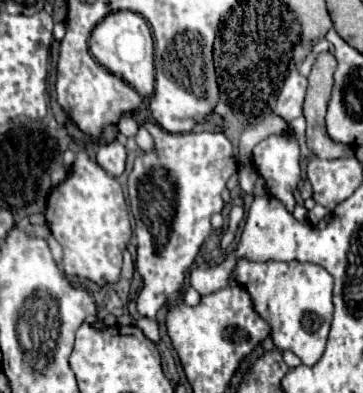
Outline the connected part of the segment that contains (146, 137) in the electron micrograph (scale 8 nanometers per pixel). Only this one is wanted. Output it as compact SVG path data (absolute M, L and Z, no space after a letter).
M141 126L139 128L139 134L135 136L135 140L137 140L137 144L139 144L139 148L143 150L143 152L153 152L155 150L155 142L153 142L153 136Z

